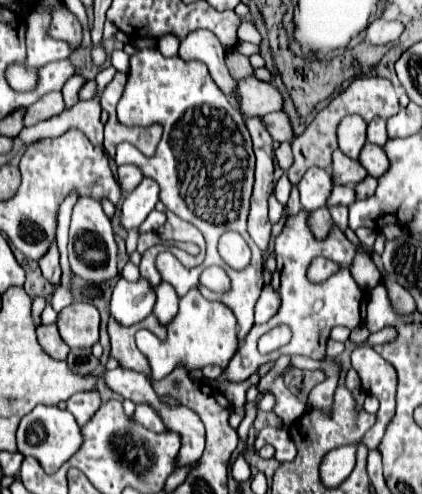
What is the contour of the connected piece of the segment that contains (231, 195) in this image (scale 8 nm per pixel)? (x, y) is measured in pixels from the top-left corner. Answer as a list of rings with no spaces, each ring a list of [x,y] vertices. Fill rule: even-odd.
[[[138,38],[134,40],[136,54],[130,56],[130,72],[124,94],[118,102],[118,120],[124,126],[152,126],[160,122],[164,126],[164,136],[158,144],[156,156],[146,158],[132,144],[122,142],[116,150],[116,164],[134,164],[142,170],[146,178],[152,178],[160,186],[160,202],[166,210],[174,212],[182,220],[198,226],[206,238],[208,250],[206,260],[200,268],[182,268],[181,263],[170,252],[162,252],[156,258],[156,267],[162,280],[170,282],[178,296],[184,296],[192,286],[196,286],[198,276],[204,268],[216,264],[230,276],[230,290],[224,294],[210,292],[202,288],[208,300],[224,302],[238,320],[240,342],[254,324],[254,306],[262,290],[262,252],[252,250],[252,262],[244,270],[232,270],[226,266],[216,250],[218,238],[226,230],[236,230],[242,238],[252,244],[246,232],[248,204],[254,180],[254,156],[252,140],[244,126],[244,118],[214,84],[208,68],[198,62],[184,62],[180,56],[164,58],[158,50],[158,40]],[[222,192],[222,194],[220,194]],[[224,198],[224,200],[222,200]],[[222,206],[224,208],[222,208]]]

